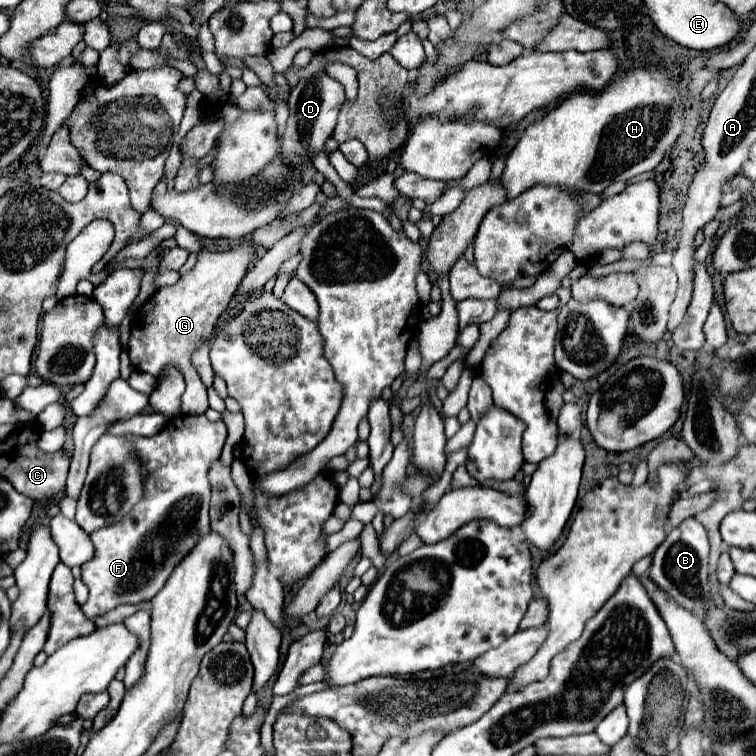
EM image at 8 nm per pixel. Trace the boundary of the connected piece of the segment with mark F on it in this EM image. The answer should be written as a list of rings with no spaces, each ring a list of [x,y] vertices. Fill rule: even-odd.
[[[182,414],[182,418],[170,420],[162,432],[150,438],[128,434],[142,460],[146,498],[120,524],[90,534],[96,554],[82,566],[82,582],[90,590],[82,606],[88,618],[100,616],[120,604],[152,600],[164,586],[168,572],[180,562],[180,556],[196,544],[202,532],[210,530],[208,468],[220,458],[228,430],[222,420],[210,422],[206,414]]]

